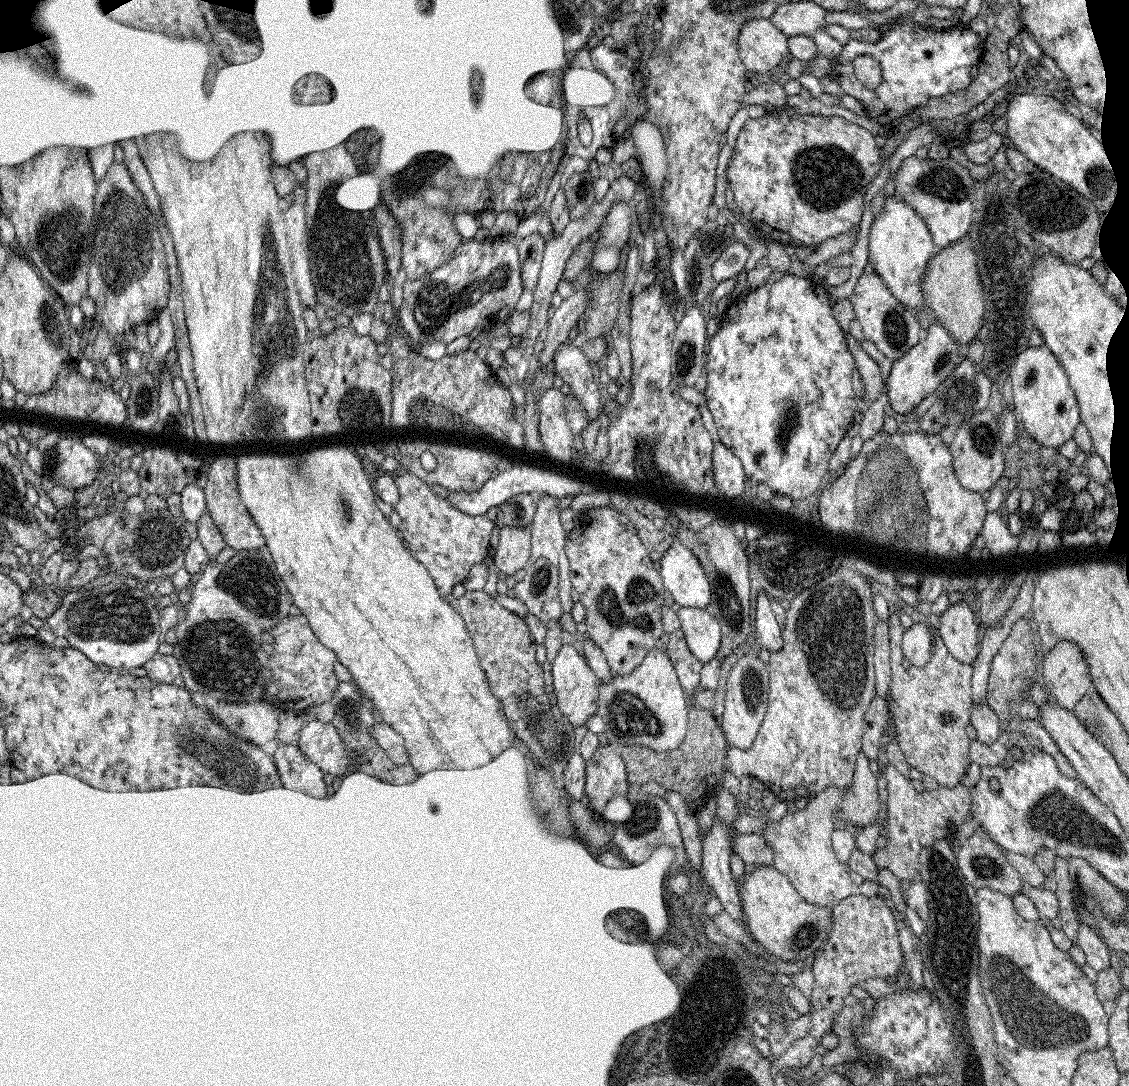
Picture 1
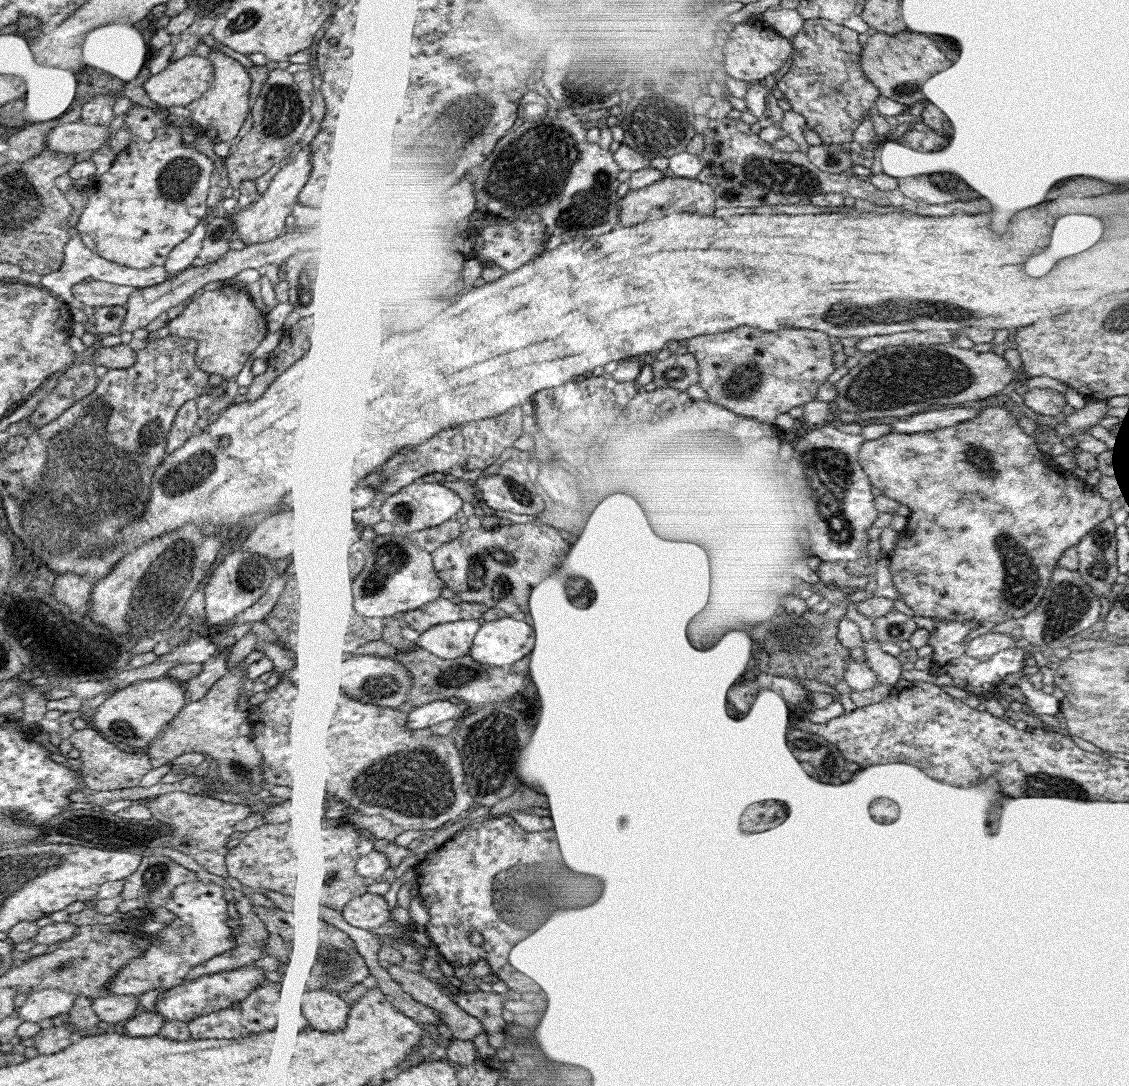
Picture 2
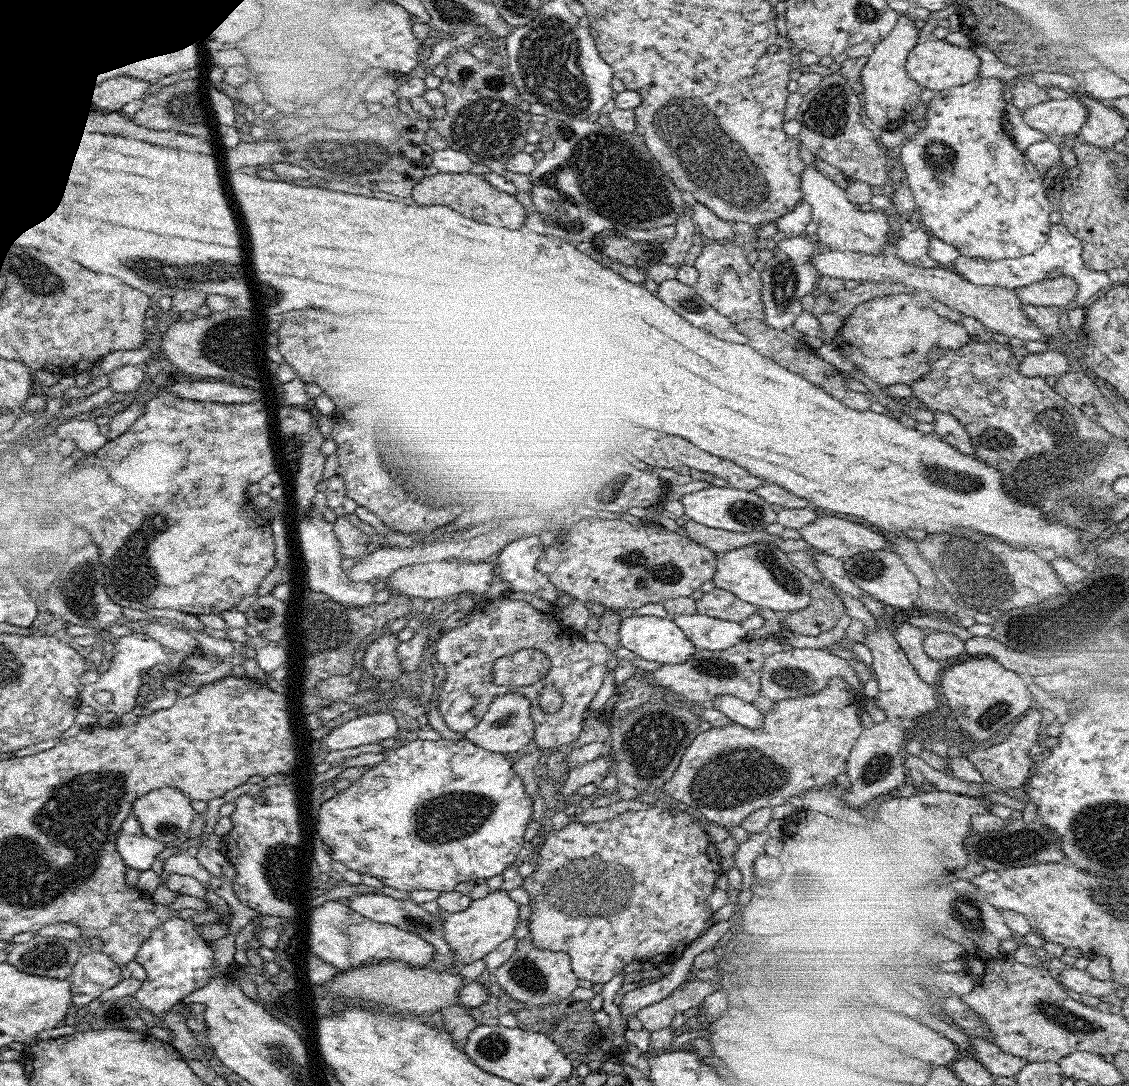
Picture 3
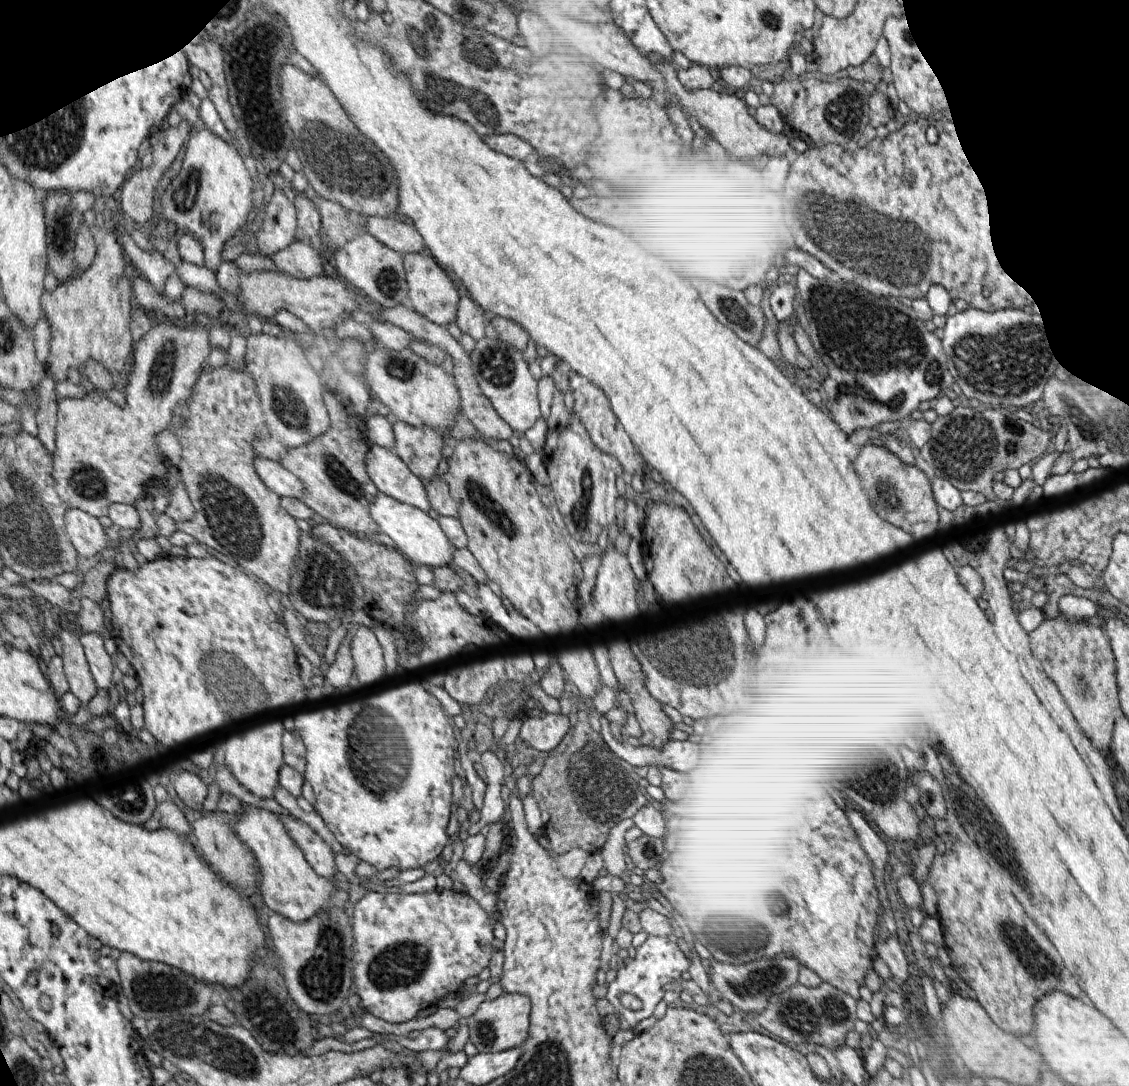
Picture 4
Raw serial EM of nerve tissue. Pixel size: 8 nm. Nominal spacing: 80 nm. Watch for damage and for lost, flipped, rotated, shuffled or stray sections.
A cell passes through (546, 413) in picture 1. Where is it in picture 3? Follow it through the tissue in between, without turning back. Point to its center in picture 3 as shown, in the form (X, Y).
(449, 579)

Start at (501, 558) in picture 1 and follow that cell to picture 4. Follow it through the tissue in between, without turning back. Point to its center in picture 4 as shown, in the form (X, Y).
(616, 598)

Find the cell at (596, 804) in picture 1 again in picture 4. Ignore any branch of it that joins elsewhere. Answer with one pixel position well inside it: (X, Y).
(431, 293)

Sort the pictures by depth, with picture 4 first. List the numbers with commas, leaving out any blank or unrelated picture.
4, 3, 2, 1

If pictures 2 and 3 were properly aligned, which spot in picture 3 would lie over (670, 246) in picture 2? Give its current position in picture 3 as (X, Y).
(454, 239)

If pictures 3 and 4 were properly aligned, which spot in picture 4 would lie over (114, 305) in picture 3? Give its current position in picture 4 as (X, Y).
(979, 885)

